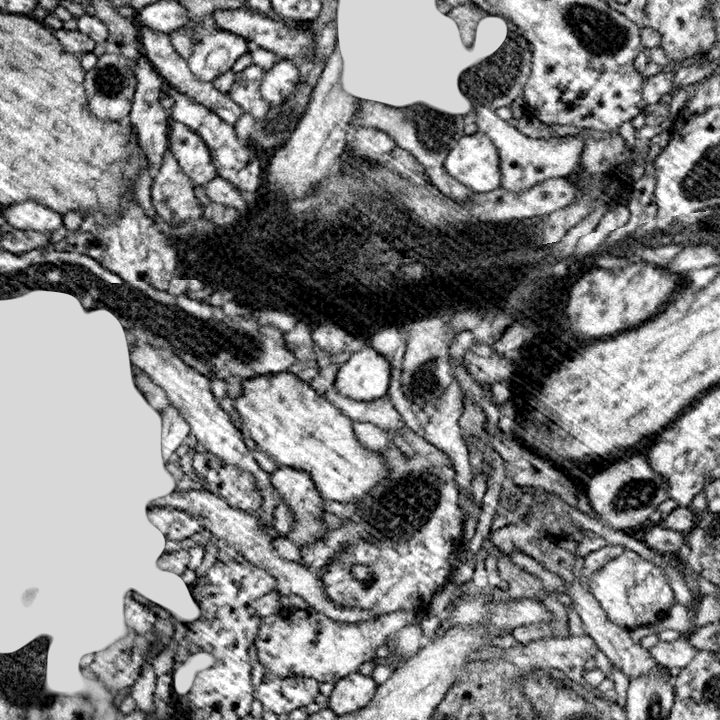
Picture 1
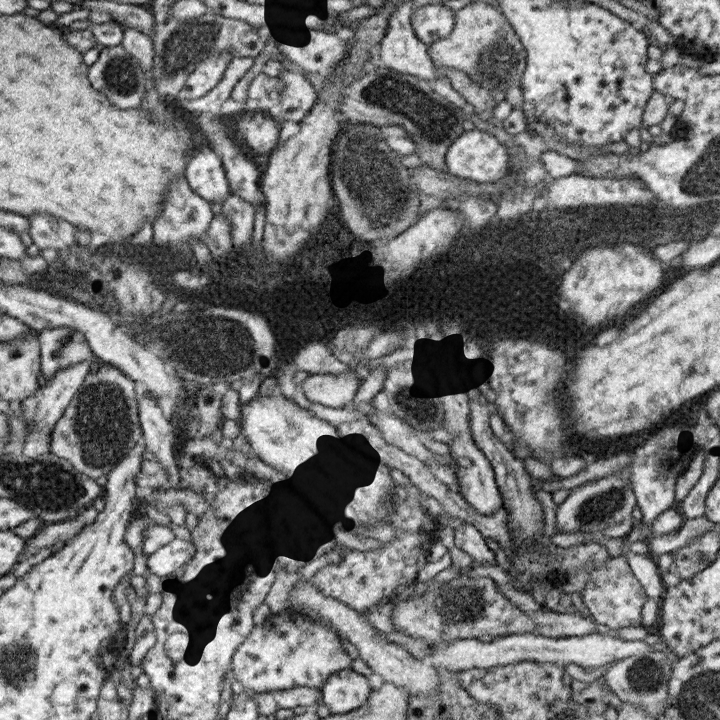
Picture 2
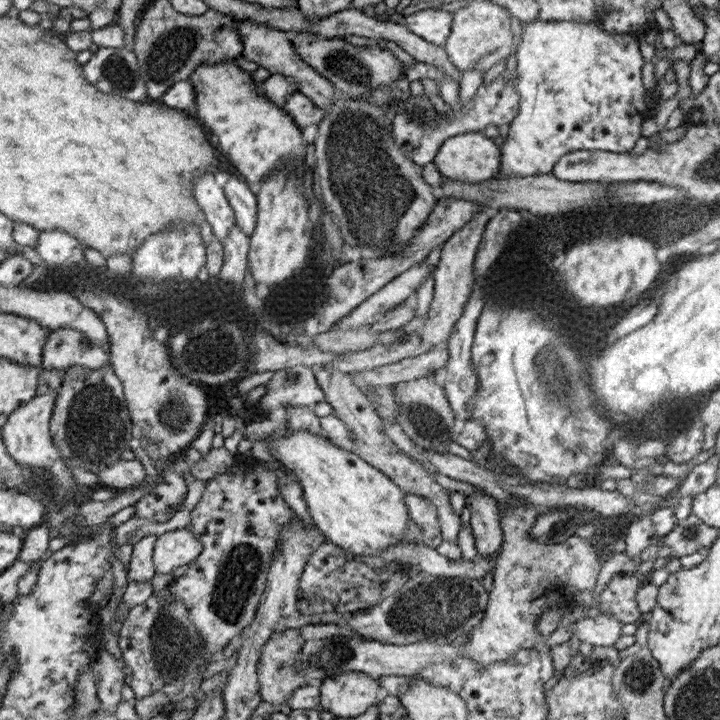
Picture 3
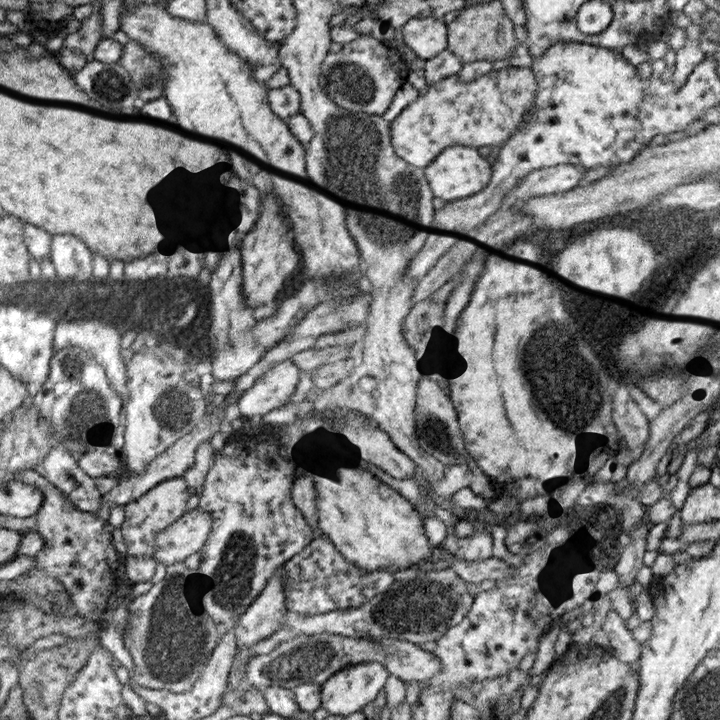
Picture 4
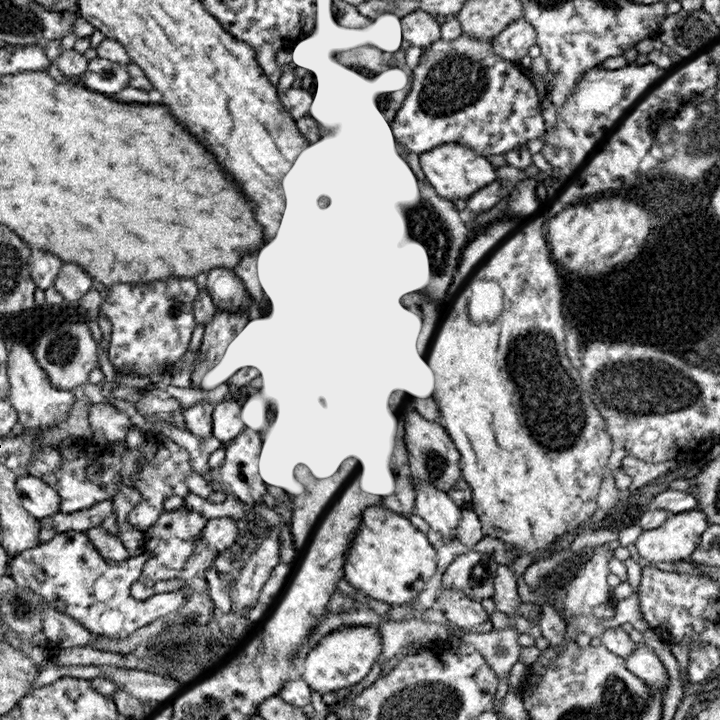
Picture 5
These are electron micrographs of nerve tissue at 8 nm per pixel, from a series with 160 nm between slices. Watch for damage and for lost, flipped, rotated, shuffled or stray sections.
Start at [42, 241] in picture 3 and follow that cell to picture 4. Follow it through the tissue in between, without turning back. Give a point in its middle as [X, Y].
[74, 261]

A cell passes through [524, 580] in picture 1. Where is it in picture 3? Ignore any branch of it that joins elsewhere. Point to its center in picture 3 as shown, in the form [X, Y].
[350, 405]

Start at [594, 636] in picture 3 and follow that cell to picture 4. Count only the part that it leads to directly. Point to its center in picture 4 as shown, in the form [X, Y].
[624, 648]

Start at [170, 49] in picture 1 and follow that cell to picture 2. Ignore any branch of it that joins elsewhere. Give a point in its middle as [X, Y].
[137, 16]

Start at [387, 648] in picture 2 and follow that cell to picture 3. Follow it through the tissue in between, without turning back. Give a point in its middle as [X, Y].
[439, 713]

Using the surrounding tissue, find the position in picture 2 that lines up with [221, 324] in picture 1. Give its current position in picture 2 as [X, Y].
[212, 325]

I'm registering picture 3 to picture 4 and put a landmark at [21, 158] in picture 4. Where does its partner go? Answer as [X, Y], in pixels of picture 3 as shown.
[17, 170]

